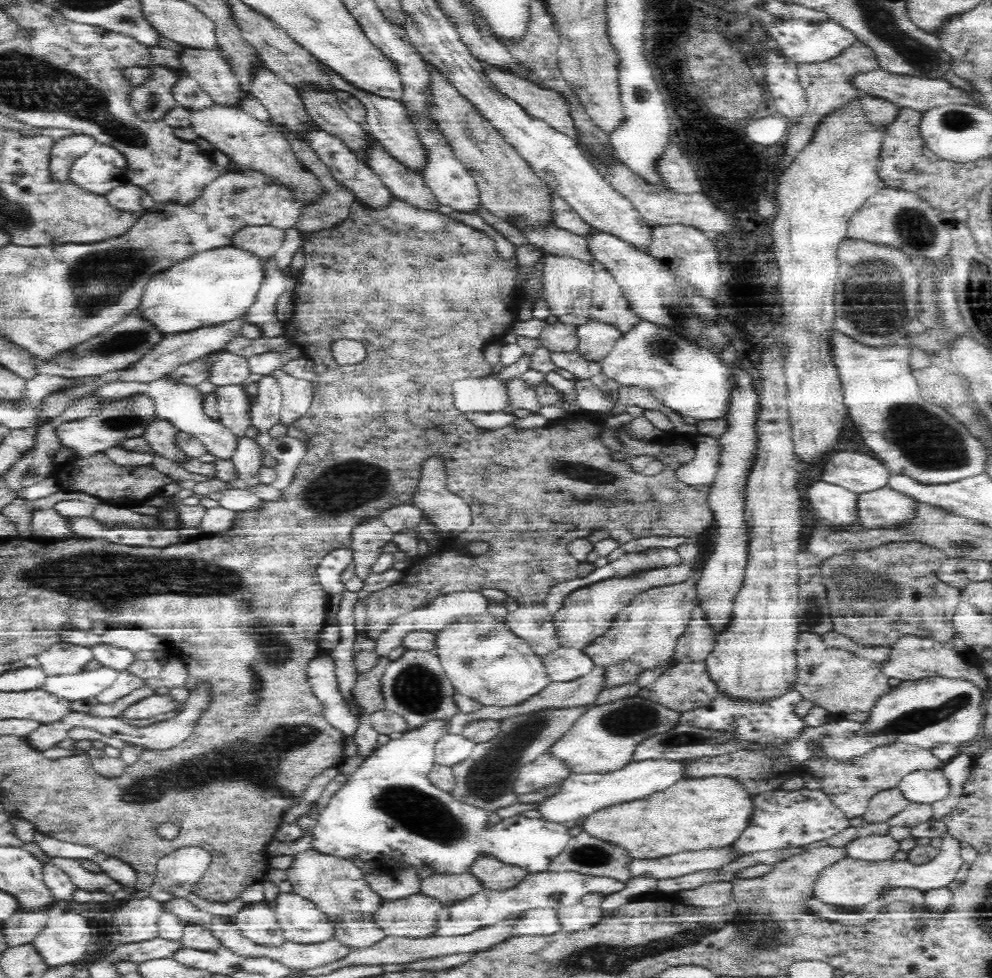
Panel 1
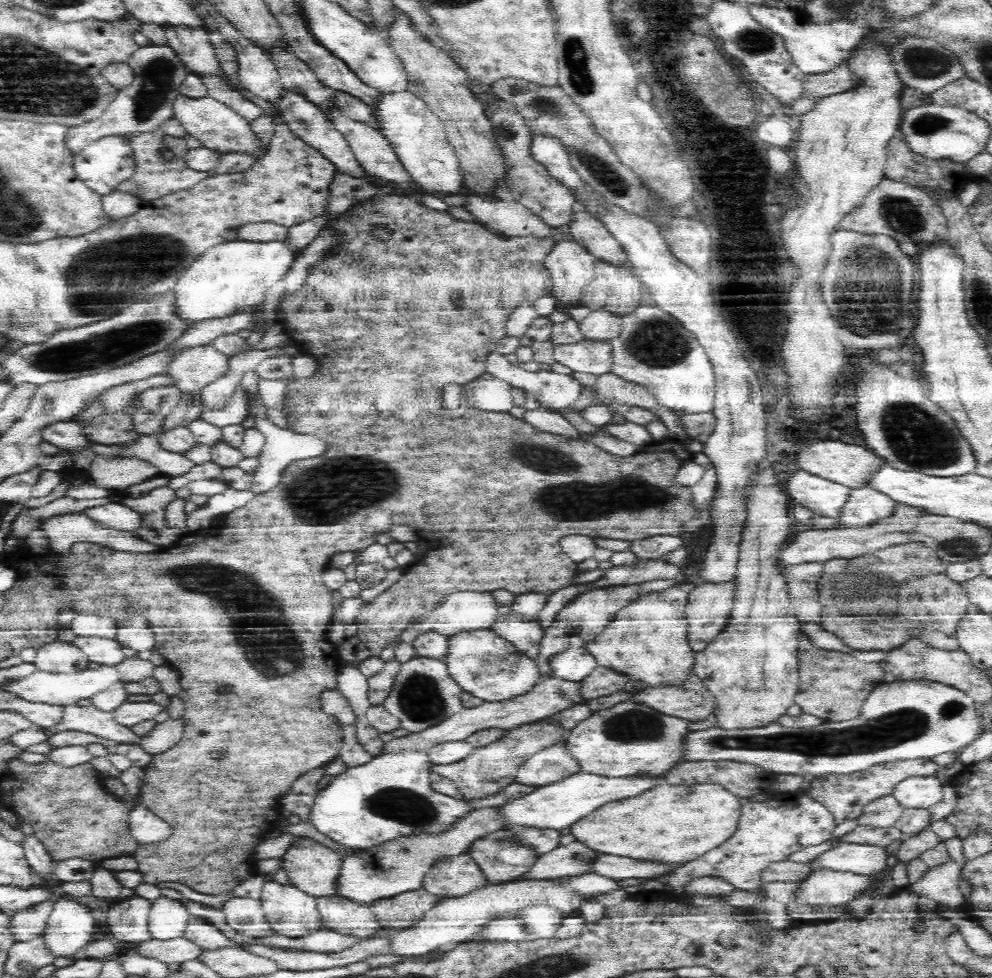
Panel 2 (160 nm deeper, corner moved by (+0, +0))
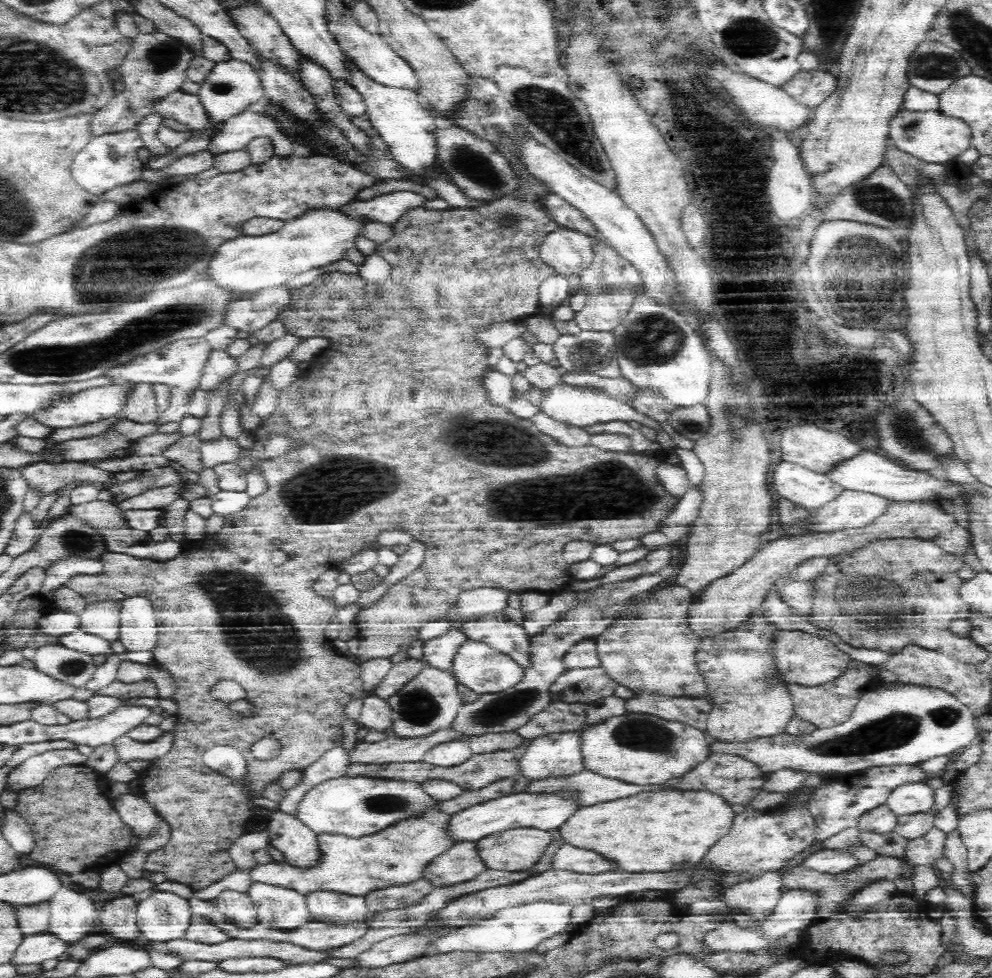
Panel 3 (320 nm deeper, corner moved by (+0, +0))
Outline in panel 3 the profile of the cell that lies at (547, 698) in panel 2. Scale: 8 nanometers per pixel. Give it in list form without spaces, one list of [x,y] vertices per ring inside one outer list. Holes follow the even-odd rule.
[[[453,724],[432,730],[430,734],[406,738],[405,736],[387,736],[379,742],[360,742],[356,750],[349,754],[352,763],[367,763],[368,765],[385,765],[398,762],[424,761],[424,756],[430,753],[433,746],[447,742],[464,741],[467,734],[455,728]]]

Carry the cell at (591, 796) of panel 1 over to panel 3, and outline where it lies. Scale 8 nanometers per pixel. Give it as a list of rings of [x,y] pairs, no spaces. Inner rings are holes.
[[[576,789],[510,794],[502,796],[498,800],[486,802],[486,804],[476,804],[472,808],[454,814],[452,833],[462,840],[475,842],[480,838],[512,829],[530,828],[551,832],[553,829],[559,830],[564,824],[568,823],[568,820],[571,820],[572,816],[575,816],[578,810],[583,807],[581,803],[580,793]]]

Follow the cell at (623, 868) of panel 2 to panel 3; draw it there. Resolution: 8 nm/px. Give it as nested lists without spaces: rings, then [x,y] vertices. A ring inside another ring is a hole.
[[[568,843],[557,850],[551,864],[554,869],[568,869],[582,874],[602,874],[620,870],[616,862],[612,862],[610,858],[604,858],[603,854]]]

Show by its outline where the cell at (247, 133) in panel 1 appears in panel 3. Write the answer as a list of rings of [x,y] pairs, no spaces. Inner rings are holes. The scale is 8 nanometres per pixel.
[[[176,91],[170,94],[161,105],[157,106],[159,114],[163,118],[176,119],[187,126],[188,131],[205,131],[212,129],[209,141],[220,134],[227,125],[227,120],[211,120],[211,114],[205,109],[202,99],[197,94],[186,94],[184,91]]]

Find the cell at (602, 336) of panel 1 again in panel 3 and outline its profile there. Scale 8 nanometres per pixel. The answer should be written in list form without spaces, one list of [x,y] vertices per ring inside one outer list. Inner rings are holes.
[[[622,291],[587,298],[586,307],[573,320],[583,331],[613,332],[628,315],[634,298],[633,292]]]

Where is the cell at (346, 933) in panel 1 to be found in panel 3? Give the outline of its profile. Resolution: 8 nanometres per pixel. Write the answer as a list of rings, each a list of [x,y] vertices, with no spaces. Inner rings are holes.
[[[317,891],[307,895],[307,902],[313,920],[330,926],[367,924],[373,916],[365,898],[360,896]]]

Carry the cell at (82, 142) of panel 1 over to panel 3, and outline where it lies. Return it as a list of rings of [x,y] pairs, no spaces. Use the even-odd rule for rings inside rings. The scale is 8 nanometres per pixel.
[[[136,13],[133,16],[141,34],[133,40],[132,48],[122,61],[118,70],[122,74],[125,89],[117,92],[90,120],[90,135],[99,137],[103,134],[121,133],[136,130],[138,124],[152,114],[159,113],[157,106],[161,105],[170,94],[181,90],[189,79],[189,66],[192,53],[178,41],[157,30],[153,20]]]

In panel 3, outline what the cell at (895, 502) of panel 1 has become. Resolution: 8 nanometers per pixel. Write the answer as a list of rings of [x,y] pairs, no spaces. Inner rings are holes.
[[[846,489],[836,500],[811,512],[809,525],[803,532],[828,532],[868,526],[882,516],[891,503],[877,494]]]

